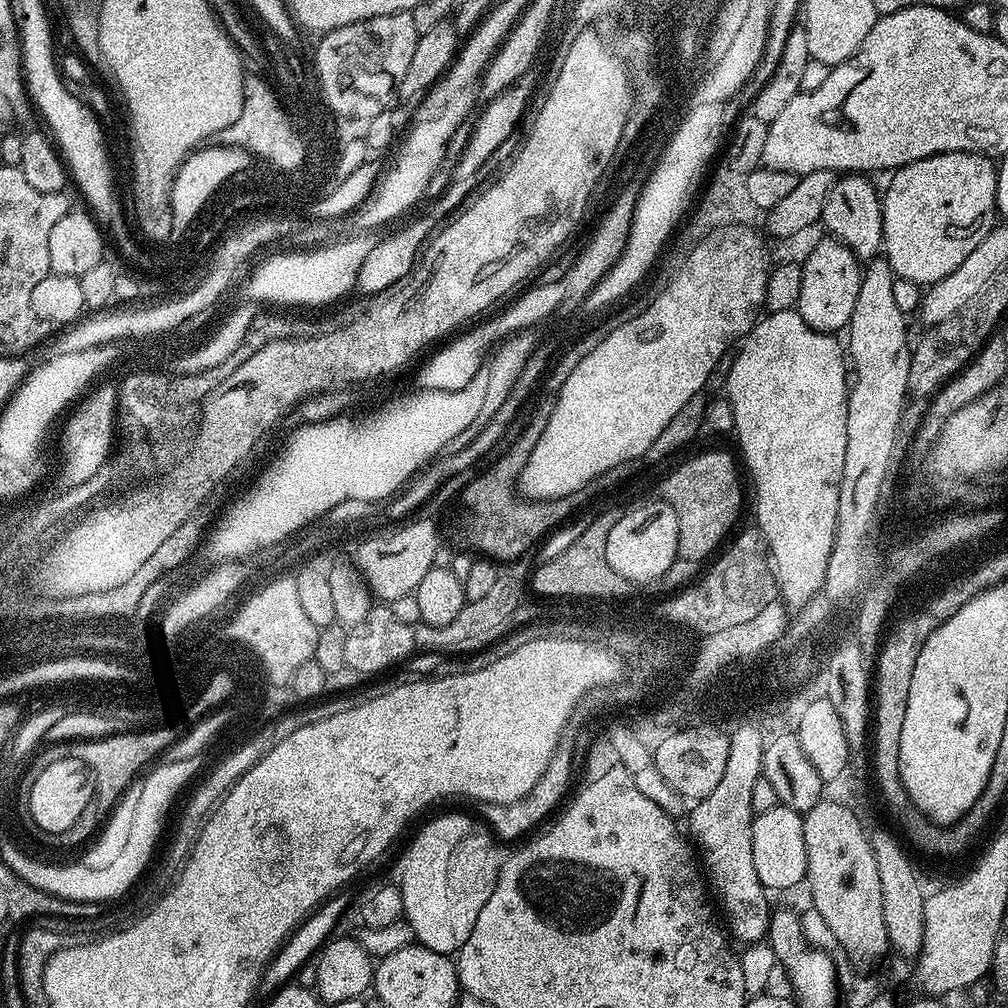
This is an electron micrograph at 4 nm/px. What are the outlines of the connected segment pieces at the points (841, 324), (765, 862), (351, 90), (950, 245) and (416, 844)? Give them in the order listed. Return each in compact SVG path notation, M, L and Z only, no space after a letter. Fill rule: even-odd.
M823 238L802 260L802 294L798 294L795 311L815 332L836 334L847 329L854 314L854 301L858 299L858 286L862 275L861 261L851 250L835 238Z
M777 803L774 810L755 813L752 821L754 842L754 870L758 870L758 882L765 890L784 892L805 883L808 875L804 818L801 813L784 804ZM773 888L773 889L772 889Z
M411 12L382 14L333 32L325 32L318 44L324 60L325 91L330 102L357 114L378 113L383 117L397 95L402 77L410 70L410 58L416 45Z
M943 152L930 158L922 158L913 164L907 164L905 168L897 168L891 173L892 181L888 184L888 189L882 192L882 207L884 210L884 242L882 245L883 255L886 257L888 264L891 266L893 273L901 280L909 280L921 286L931 286L946 278L958 266L962 266L962 261L982 238L994 227L994 221L997 219L996 211L996 170L997 165L987 156L979 156L976 152Z
M444 814L432 819L409 844L400 862L398 887L403 898L404 918L410 922L416 940L435 953L450 956L465 944L479 911L496 888L497 874L510 854L490 828L477 820L464 814Z

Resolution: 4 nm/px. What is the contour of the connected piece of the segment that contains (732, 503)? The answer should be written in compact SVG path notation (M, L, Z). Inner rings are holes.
M700 452L682 461L660 484L659 499L665 500L674 514L678 514L681 561L704 560L724 539L729 539L728 531L735 526L744 504L744 492L740 489L741 469L737 457L733 456L728 452Z

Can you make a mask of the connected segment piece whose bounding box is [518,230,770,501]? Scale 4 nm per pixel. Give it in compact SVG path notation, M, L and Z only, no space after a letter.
M715 232L713 241L705 242L696 251L684 277L652 310L644 312L640 320L607 331L579 357L581 360L573 366L572 373L570 368L563 377L560 385L564 385L555 393L557 406L520 474L520 496L529 501L560 499L582 491L611 467L639 461L646 455L654 440L665 435L682 406L707 389L712 371L724 355L729 355L728 347L743 341L756 324L764 308L770 271L765 242L763 235L753 238L752 232Z

